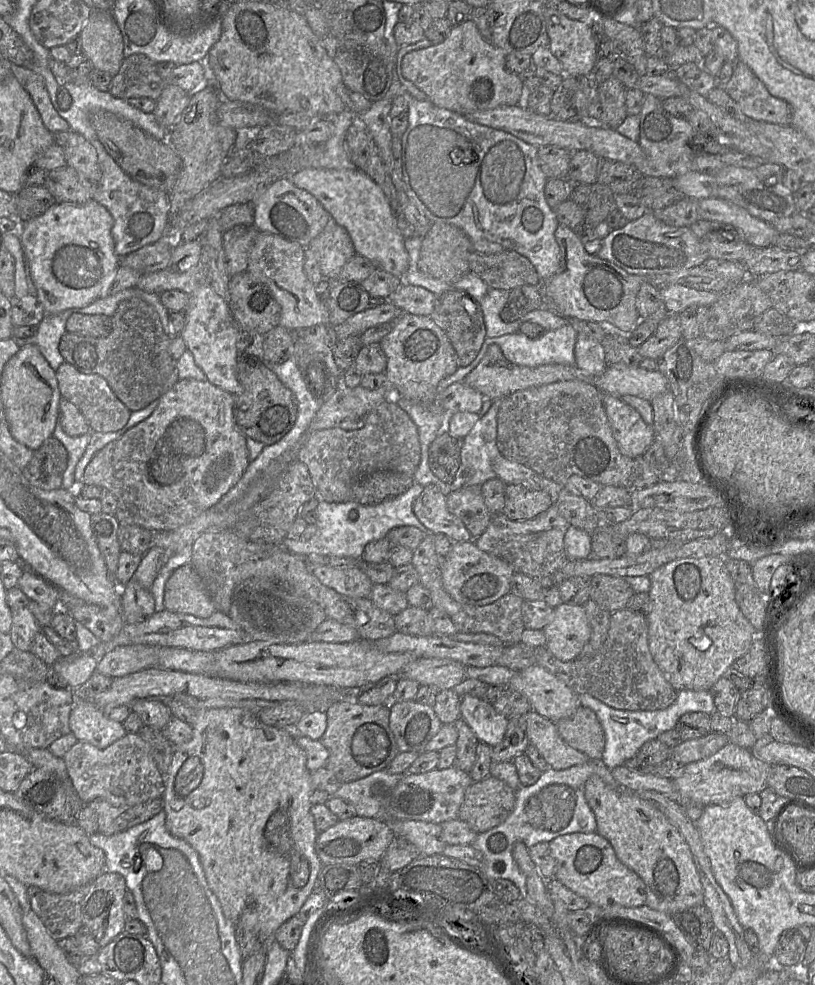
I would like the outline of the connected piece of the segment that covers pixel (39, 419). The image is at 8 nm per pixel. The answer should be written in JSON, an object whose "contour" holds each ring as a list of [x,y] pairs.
{"contour":[[[36,345],[21,346],[6,363],[1,376],[1,397],[11,435],[16,441],[37,451],[47,438],[53,436],[62,396],[55,371]]]}

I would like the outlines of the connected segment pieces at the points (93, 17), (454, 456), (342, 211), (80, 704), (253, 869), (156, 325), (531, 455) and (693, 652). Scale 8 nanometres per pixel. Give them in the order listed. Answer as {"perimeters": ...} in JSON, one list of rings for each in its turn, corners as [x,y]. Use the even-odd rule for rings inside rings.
{"perimeters":[[[[92,9],[79,34],[81,53],[93,67],[113,77],[123,57],[121,32],[111,11]]],[[[441,431],[429,448],[428,464],[442,482],[451,484],[461,464],[462,439]]],[[[302,168],[290,175],[293,184],[313,195],[335,222],[349,233],[355,253],[369,259],[377,268],[402,278],[409,256],[404,237],[397,224],[397,215],[389,206],[380,187],[364,172],[324,168]]],[[[77,700],[70,714],[71,732],[82,742],[88,742],[104,749],[127,734],[122,723],[110,719],[105,710],[98,708],[89,700]]],[[[214,708],[214,709],[204,709],[195,712],[195,720],[192,724],[193,728],[193,737],[192,739],[182,745],[174,746],[174,753],[172,757],[172,761],[165,775],[165,791],[163,793],[163,801],[164,801],[164,811],[166,813],[166,828],[168,831],[175,837],[185,840],[188,844],[190,844],[198,853],[199,859],[205,874],[205,878],[207,884],[211,891],[216,895],[217,899],[220,902],[222,911],[224,916],[230,920],[232,923],[235,924],[242,924],[242,926],[247,926],[252,932],[256,932],[257,935],[261,938],[261,946],[265,947],[266,950],[266,943],[272,939],[274,933],[277,929],[288,919],[295,916],[308,896],[310,895],[311,891],[313,890],[316,880],[318,878],[319,872],[322,868],[322,863],[316,853],[315,850],[315,843],[318,837],[318,831],[316,830],[314,818],[311,814],[312,803],[310,801],[311,794],[313,793],[314,789],[312,787],[311,782],[311,772],[308,770],[306,766],[307,758],[304,750],[296,743],[295,736],[293,733],[288,729],[280,729],[273,726],[268,726],[263,724],[256,716],[257,711],[248,711],[241,708]]],[[[133,297],[122,301],[111,316],[112,328],[106,337],[84,337],[65,332],[59,343],[64,360],[84,374],[105,378],[115,396],[131,411],[138,411],[169,391],[178,379],[177,361],[169,352],[170,336],[165,334],[157,311],[144,300]]],[[[563,380],[518,390],[499,400],[496,445],[501,455],[518,462],[537,474],[566,485],[572,475],[606,485],[630,490],[645,488],[661,480],[643,456],[631,458],[621,453],[603,405],[603,393],[594,384],[580,380]]],[[[725,558],[676,559],[654,570],[649,578],[651,610],[646,619],[648,645],[653,660],[676,691],[709,691],[734,662],[747,653],[757,636],[755,628],[736,603],[735,583],[726,568]]]]}

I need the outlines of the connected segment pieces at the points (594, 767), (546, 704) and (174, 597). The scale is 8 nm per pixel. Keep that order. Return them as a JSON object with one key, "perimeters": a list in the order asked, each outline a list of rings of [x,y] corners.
{"perimeters":[[[[590,760],[585,764],[572,766],[564,770],[549,768],[547,771],[541,772],[541,776],[536,783],[530,786],[520,786],[516,793],[523,794],[524,800],[529,800],[531,796],[537,795],[542,788],[551,784],[565,784],[577,790],[584,787],[586,781],[592,775],[598,775],[605,783],[615,789],[624,790],[618,786],[610,769],[602,760]]],[[[537,664],[515,672],[506,687],[523,694],[531,710],[555,723],[572,716],[581,706],[577,693]]],[[[191,564],[177,568],[168,578],[164,606],[171,612],[209,618],[216,608],[201,578]]]]}

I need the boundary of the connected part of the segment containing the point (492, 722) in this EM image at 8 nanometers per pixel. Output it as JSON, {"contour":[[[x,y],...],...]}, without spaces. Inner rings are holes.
{"contour":[[[464,695],[460,703],[460,717],[480,742],[493,748],[503,740],[508,718],[499,714],[487,700]]]}

